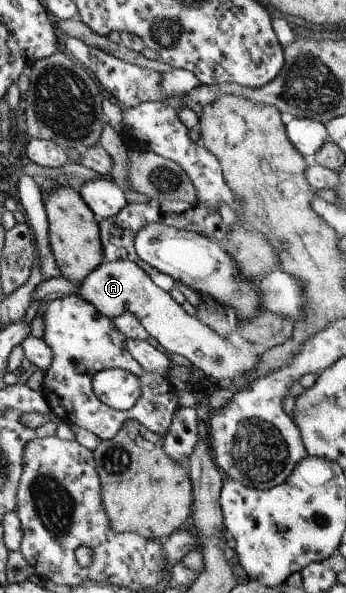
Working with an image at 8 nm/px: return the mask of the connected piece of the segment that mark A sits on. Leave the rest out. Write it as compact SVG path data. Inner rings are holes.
M129 260L103 261L80 283L70 282L61 275L43 280L41 284L37 284L37 292L33 292L32 302L56 300L67 294L81 296L99 314L109 319L129 312L145 328L146 335L156 340L157 345L168 353L187 359L201 377L209 376L218 384L230 383L241 378L244 372L253 370L261 358L261 354L251 350L251 344L248 341L239 346L233 345L230 340L223 340L221 336L217 336L196 317L186 314L169 293L157 288L149 276L137 264Z

